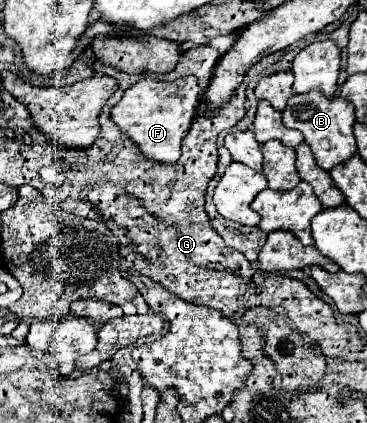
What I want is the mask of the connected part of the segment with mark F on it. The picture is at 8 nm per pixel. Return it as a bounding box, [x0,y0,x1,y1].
[112,76,200,164]

